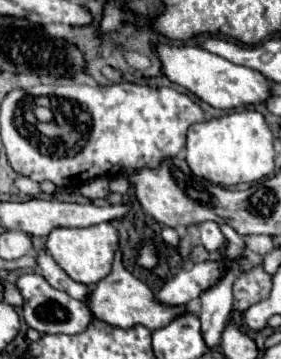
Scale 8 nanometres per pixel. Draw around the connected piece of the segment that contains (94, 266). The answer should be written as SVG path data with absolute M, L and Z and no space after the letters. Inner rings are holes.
M103 222L89 228L55 228L47 238L47 252L77 282L93 286L111 272L113 256L119 248L119 232L113 224Z

